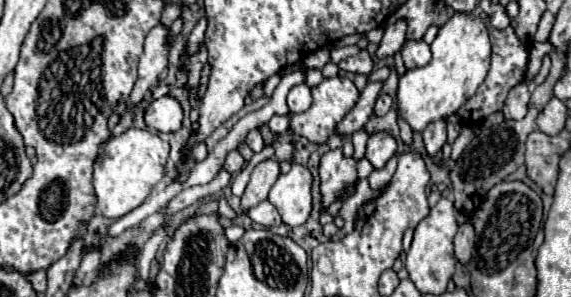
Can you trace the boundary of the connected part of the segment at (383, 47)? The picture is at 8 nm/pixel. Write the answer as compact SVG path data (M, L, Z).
M403 18L397 20L395 24L385 26L385 36L379 44L377 56L387 58L387 56L393 56L397 50L401 50L401 46L405 44L405 32L407 32L407 22L403 22Z

